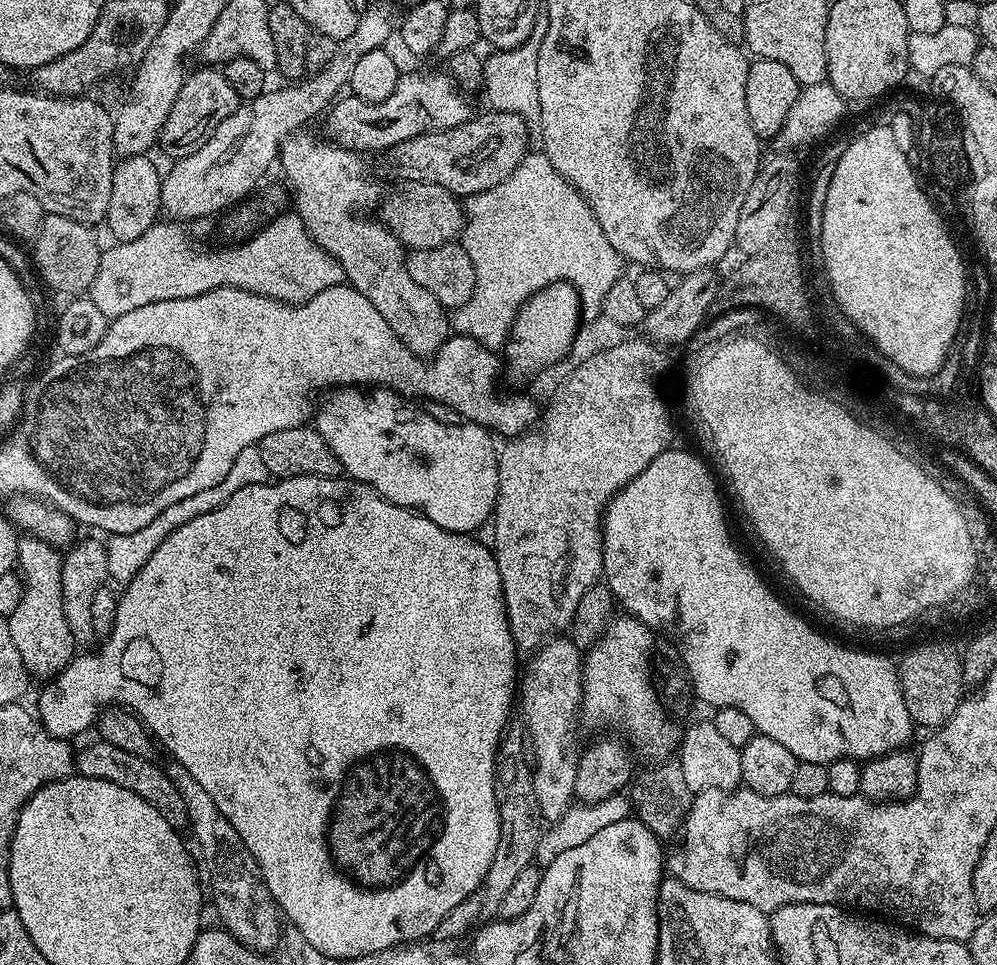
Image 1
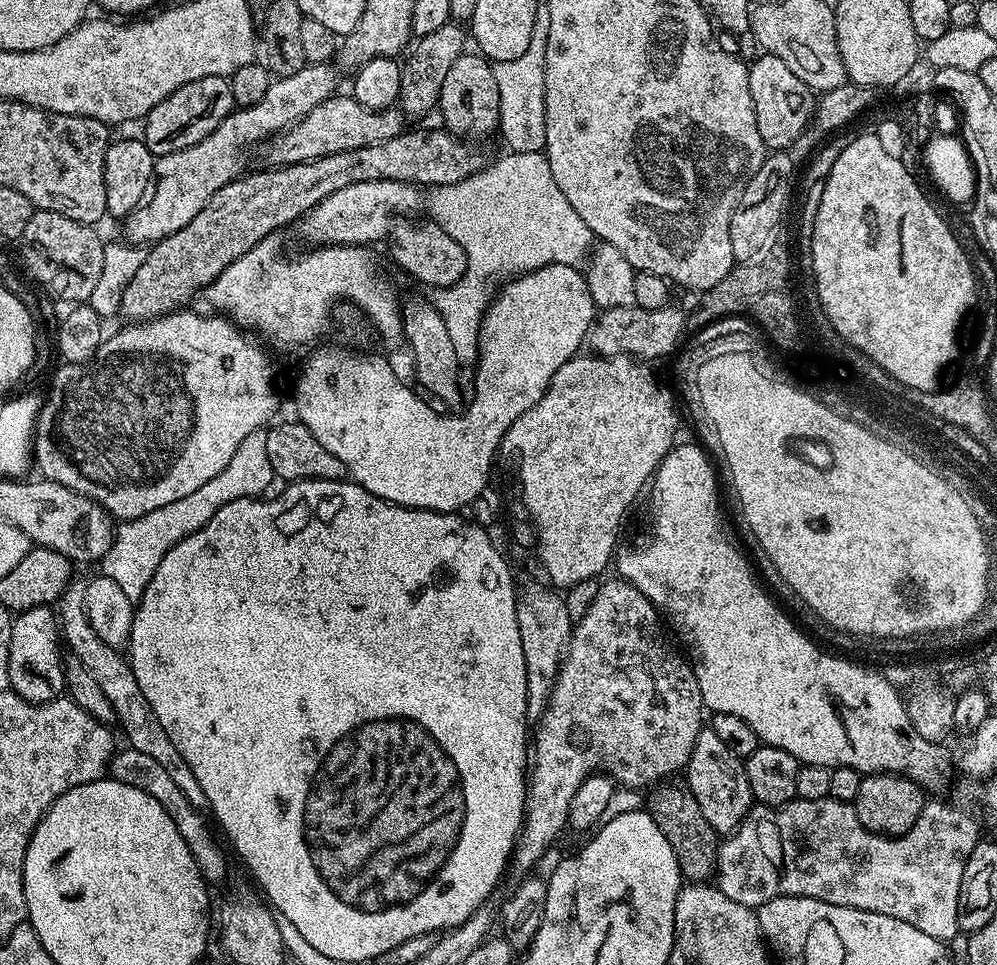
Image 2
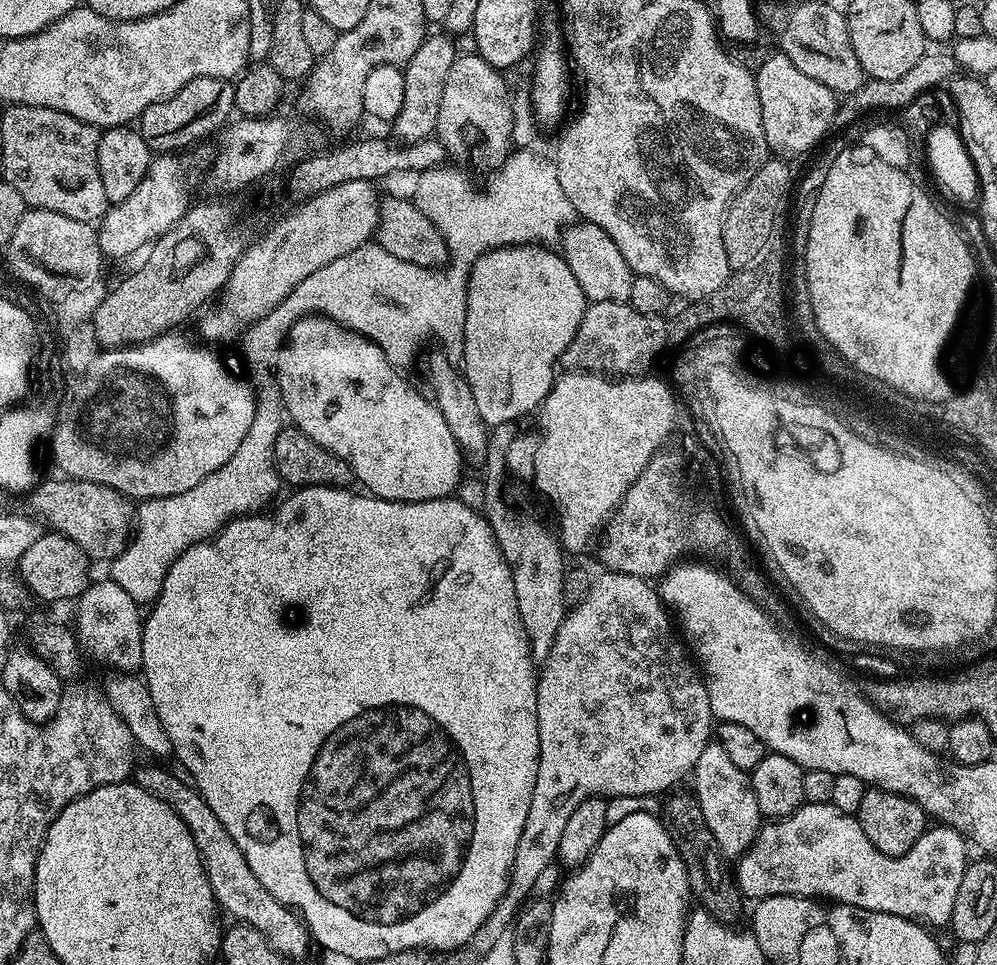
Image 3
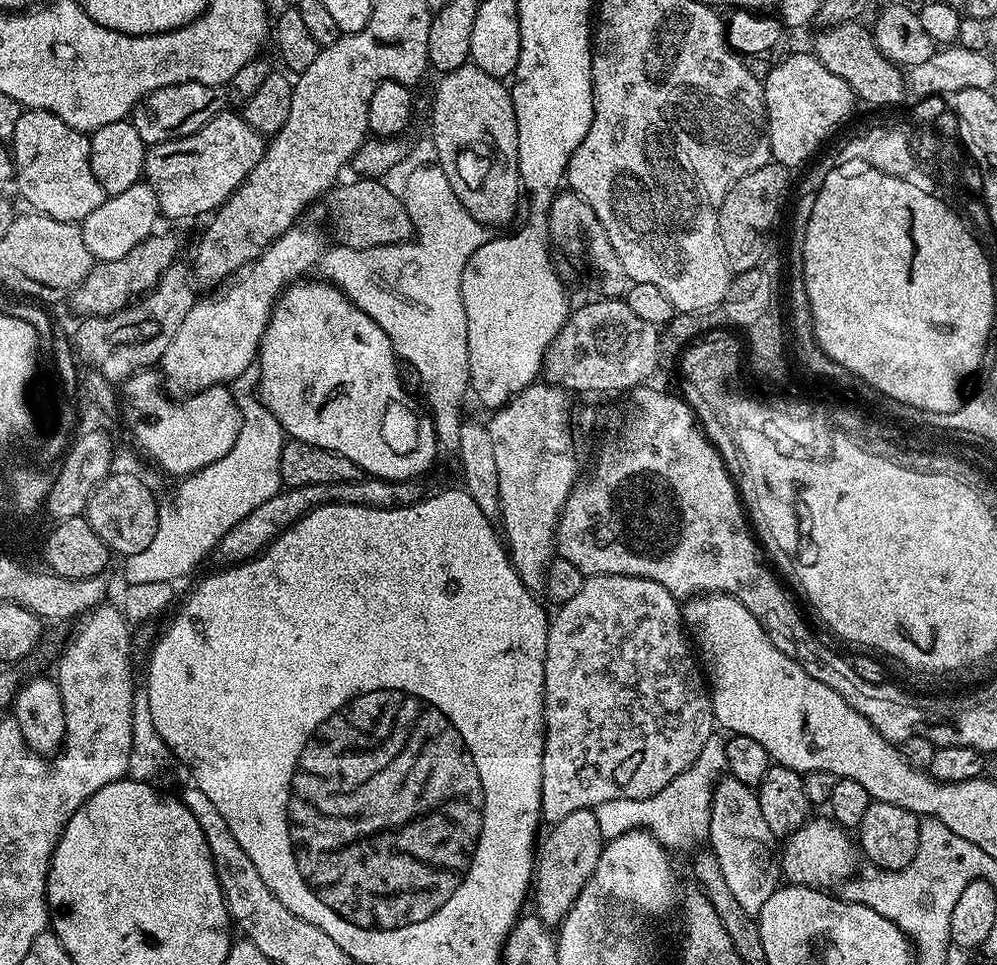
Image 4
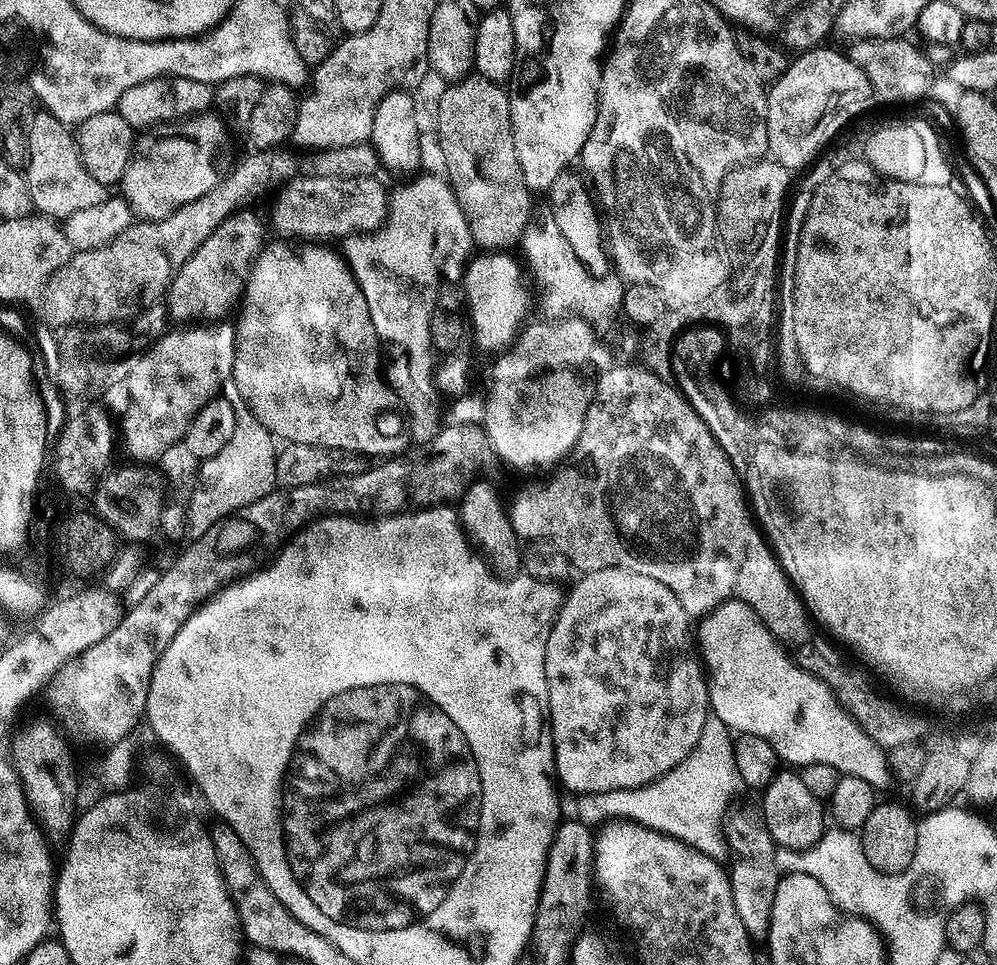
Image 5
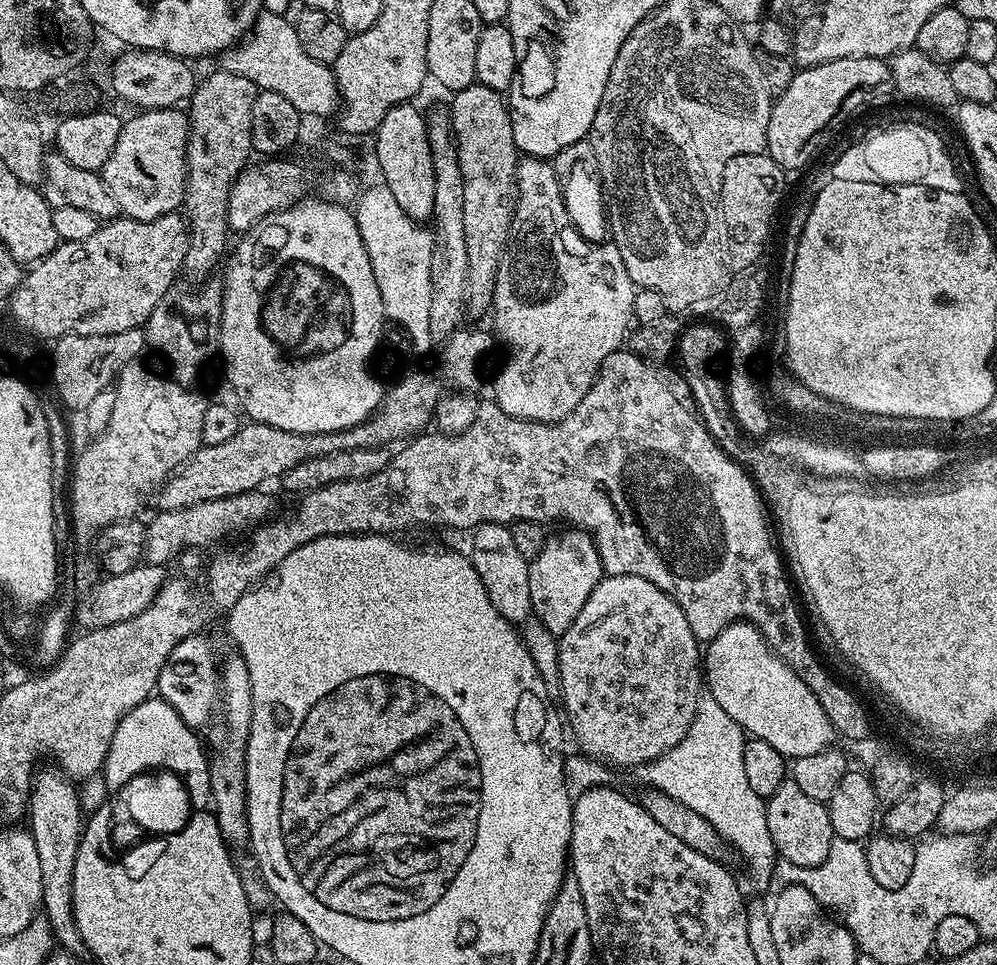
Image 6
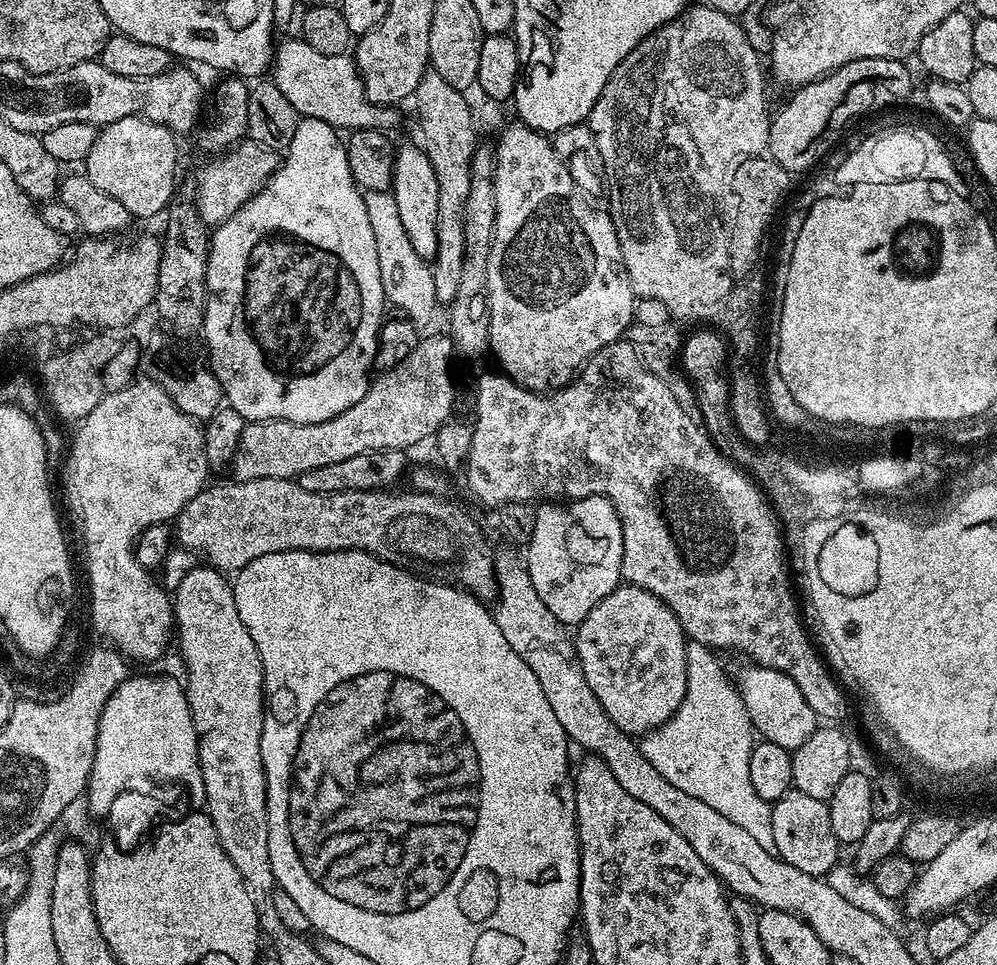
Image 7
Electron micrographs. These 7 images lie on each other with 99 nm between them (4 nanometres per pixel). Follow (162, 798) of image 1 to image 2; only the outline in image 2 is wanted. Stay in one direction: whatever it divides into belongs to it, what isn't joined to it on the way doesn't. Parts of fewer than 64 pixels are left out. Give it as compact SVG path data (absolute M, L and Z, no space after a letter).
M131 746L121 747L113 755L110 765L110 776L111 779L122 781L126 786L134 786L134 790L142 790L146 794L150 794L174 818L179 834L190 847L190 852L194 854L200 873L202 873L209 885L215 886L227 874L228 860L211 830L204 822L203 813L182 794L179 786L174 783L167 771L154 758L148 757L147 754L142 754L142 750L137 748Z

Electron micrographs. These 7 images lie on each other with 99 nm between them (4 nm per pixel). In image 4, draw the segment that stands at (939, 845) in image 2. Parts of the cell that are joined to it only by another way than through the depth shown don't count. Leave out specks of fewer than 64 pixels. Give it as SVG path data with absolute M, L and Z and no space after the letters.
M809 818L798 830L783 841L778 852L778 868L783 879L790 884L807 884L810 888L831 889L831 884L840 886L857 873L858 848L847 831L835 820Z

